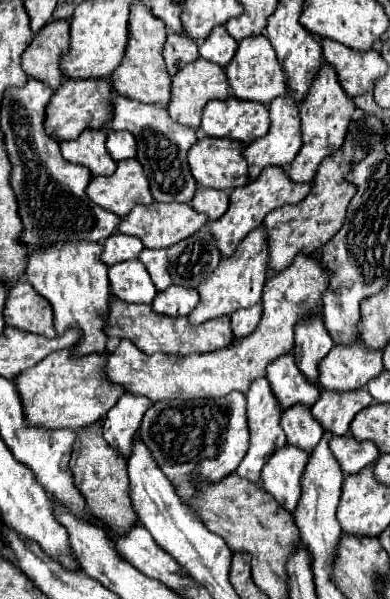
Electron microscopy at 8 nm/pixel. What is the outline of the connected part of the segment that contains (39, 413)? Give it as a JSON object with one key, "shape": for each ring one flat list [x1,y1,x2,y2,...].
{"shape":[[64,348,48,354,42,362,24,370,24,374,16,378,16,388,20,390,28,424,52,430,54,428,78,430,104,418,104,414,126,392,124,386,108,380,104,370,108,356,110,356,108,352,76,354,74,348]]}

